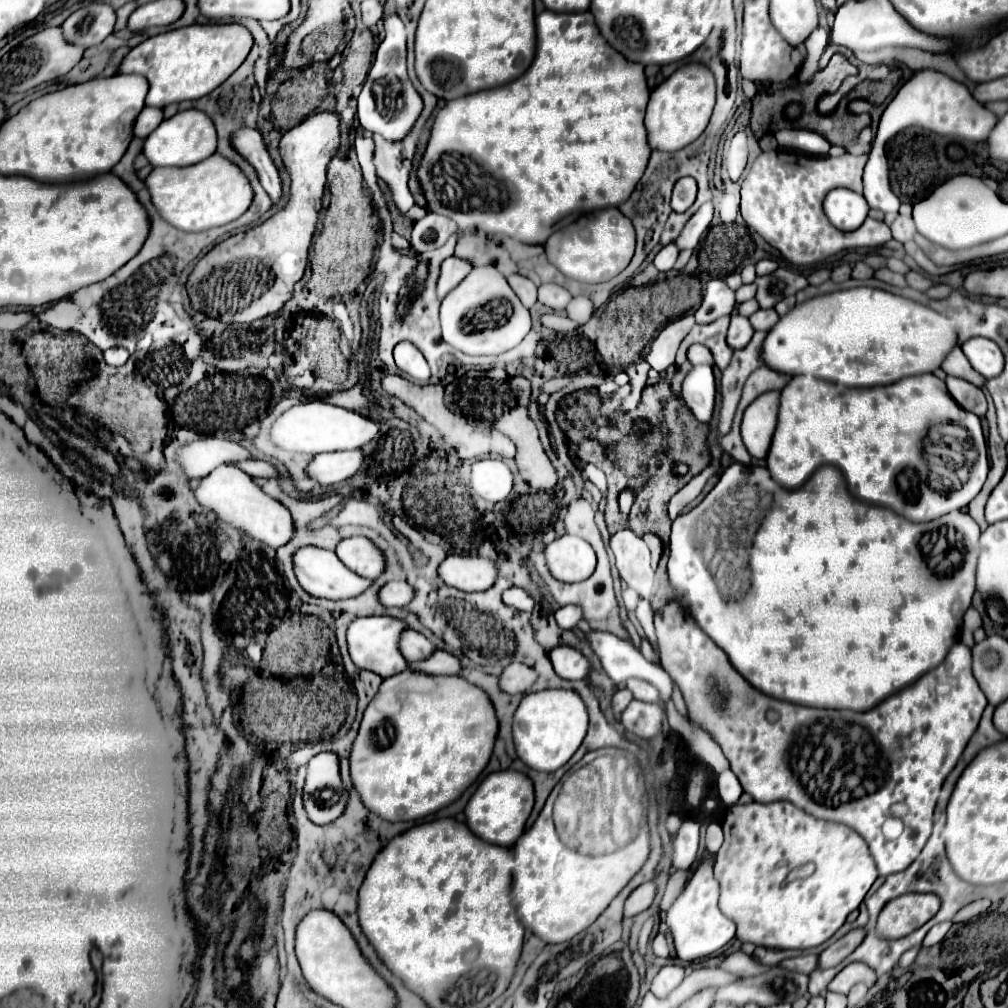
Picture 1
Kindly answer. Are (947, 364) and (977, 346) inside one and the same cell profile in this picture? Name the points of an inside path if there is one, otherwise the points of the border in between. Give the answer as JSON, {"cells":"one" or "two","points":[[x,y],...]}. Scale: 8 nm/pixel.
{"cells":"two","points":[[960,343],[970,365],[987,380]]}

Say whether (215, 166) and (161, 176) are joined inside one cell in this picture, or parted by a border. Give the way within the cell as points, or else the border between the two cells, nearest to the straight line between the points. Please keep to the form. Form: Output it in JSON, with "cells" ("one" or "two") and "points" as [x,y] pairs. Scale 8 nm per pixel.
{"cells":"one","points":[[188,173]]}

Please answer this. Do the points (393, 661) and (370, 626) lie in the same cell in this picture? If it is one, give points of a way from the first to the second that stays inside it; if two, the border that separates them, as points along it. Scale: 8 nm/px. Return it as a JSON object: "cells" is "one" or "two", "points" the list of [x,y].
{"cells":"one","points":[[373,649]]}

